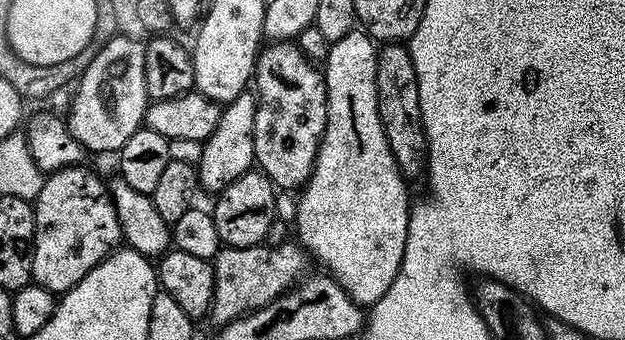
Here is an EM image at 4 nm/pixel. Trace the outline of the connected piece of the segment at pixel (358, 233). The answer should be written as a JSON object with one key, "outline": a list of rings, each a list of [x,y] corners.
{"outline":[[[354,29],[345,37],[341,37],[337,42],[330,44],[327,49],[325,58],[325,82],[327,85],[327,124],[323,130],[323,140],[319,142],[319,152],[315,158],[315,168],[313,173],[307,179],[305,186],[302,188],[303,196],[299,199],[299,204],[295,207],[295,229],[293,231],[297,236],[298,242],[304,251],[312,260],[315,259],[319,263],[324,263],[326,270],[332,279],[341,285],[341,289],[345,289],[345,293],[349,293],[349,297],[354,303],[359,304],[364,309],[374,307],[377,301],[381,301],[381,297],[387,295],[388,289],[393,285],[393,281],[397,277],[397,273],[401,269],[401,261],[405,253],[405,241],[407,240],[407,230],[409,229],[409,217],[411,216],[412,204],[407,203],[407,187],[408,180],[403,178],[403,174],[399,171],[397,161],[393,157],[393,149],[389,149],[389,141],[385,129],[381,125],[381,117],[379,116],[379,106],[377,105],[377,85],[375,78],[377,77],[377,43],[367,34],[366,30]]]}

